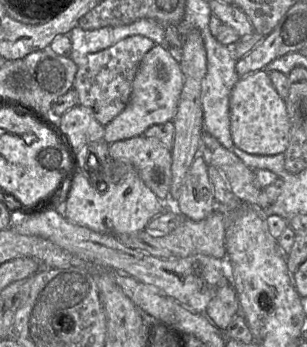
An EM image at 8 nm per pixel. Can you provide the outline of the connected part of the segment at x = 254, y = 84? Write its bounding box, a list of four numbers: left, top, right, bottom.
[229,69,290,155]

